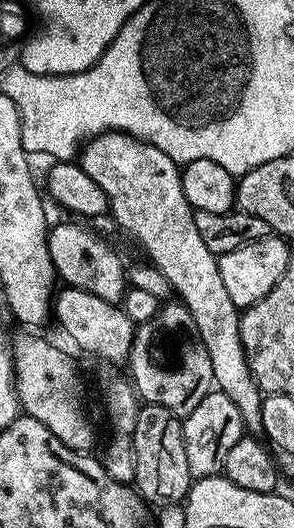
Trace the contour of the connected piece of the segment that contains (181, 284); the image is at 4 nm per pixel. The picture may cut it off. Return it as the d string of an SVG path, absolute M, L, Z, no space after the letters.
M110 130L107 134L88 139L78 155L78 165L84 169L86 176L90 176L90 180L94 180L94 184L98 184L98 188L102 188L102 192L106 192L110 218L113 218L148 253L147 261L156 266L158 272L162 272L162 276L166 276L166 280L172 286L172 294L183 302L190 316L194 316L198 336L202 336L202 344L206 344L206 353L210 356L210 368L214 368L212 381L215 389L230 396L230 400L234 400L238 412L242 412L245 431L252 436L259 435L262 431L264 400L260 387L248 371L248 361L242 348L240 335L242 310L226 293L222 272L218 272L217 255L210 253L202 236L198 236L198 227L192 219L194 211L186 200L186 192L182 192L181 167L174 160L170 160L166 152L118 130Z

